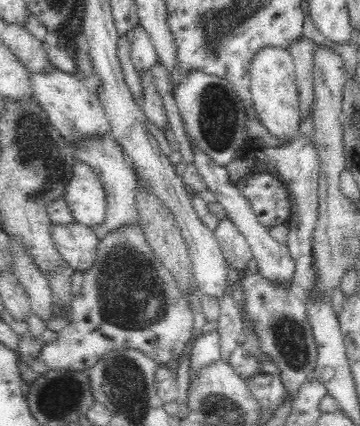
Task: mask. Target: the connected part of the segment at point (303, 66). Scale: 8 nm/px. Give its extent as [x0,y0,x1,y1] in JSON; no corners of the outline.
[284,36,314,120]

